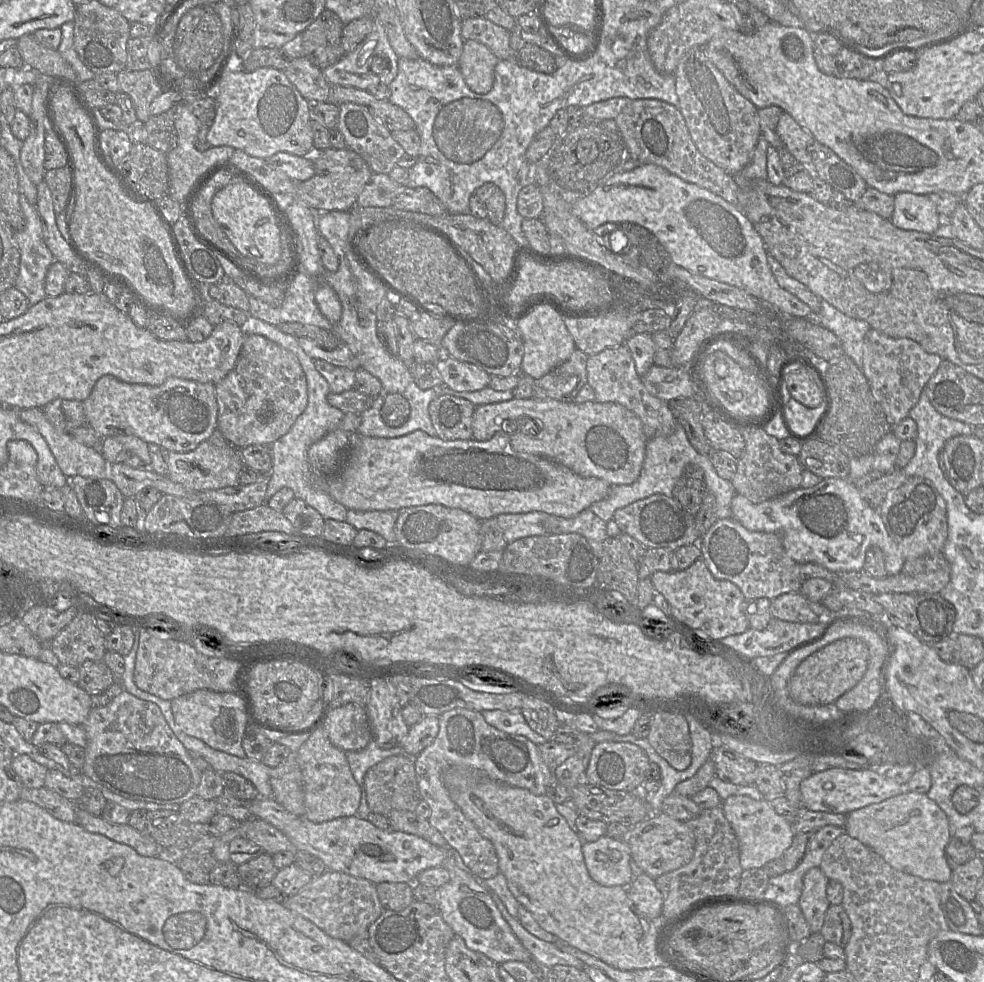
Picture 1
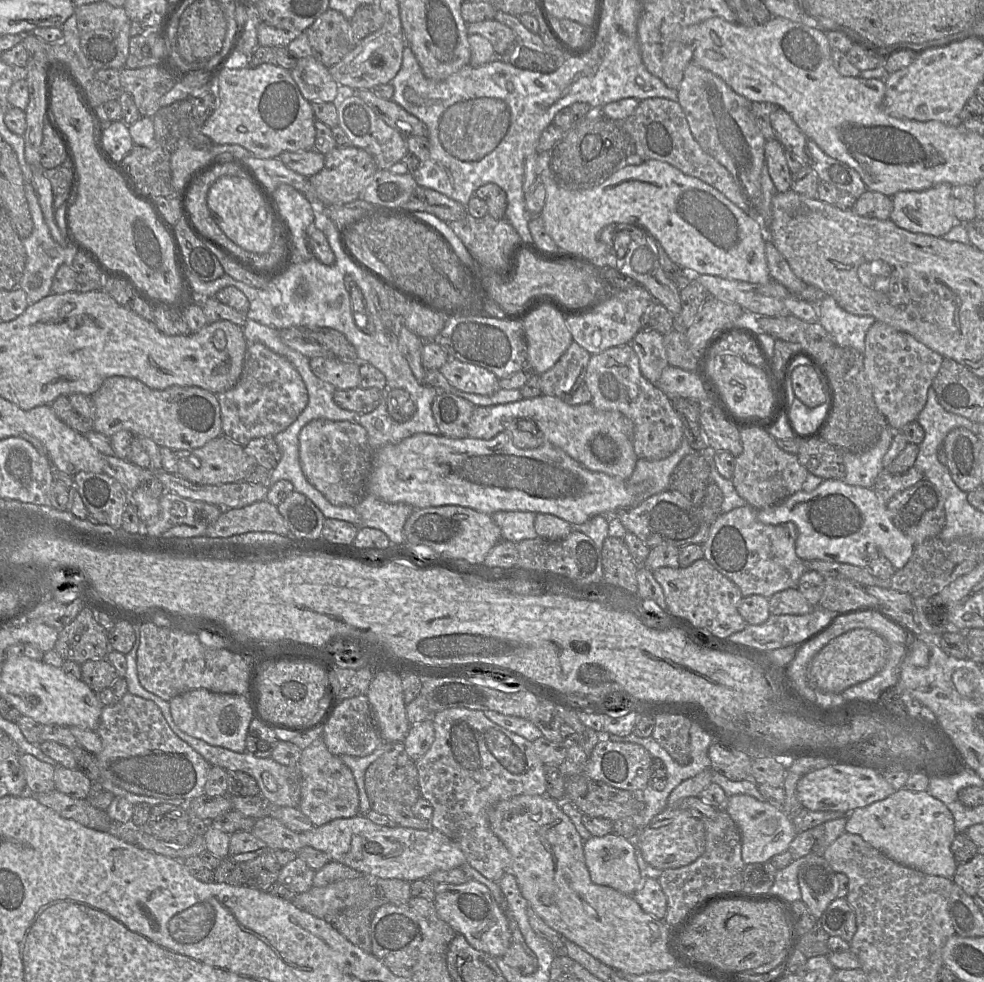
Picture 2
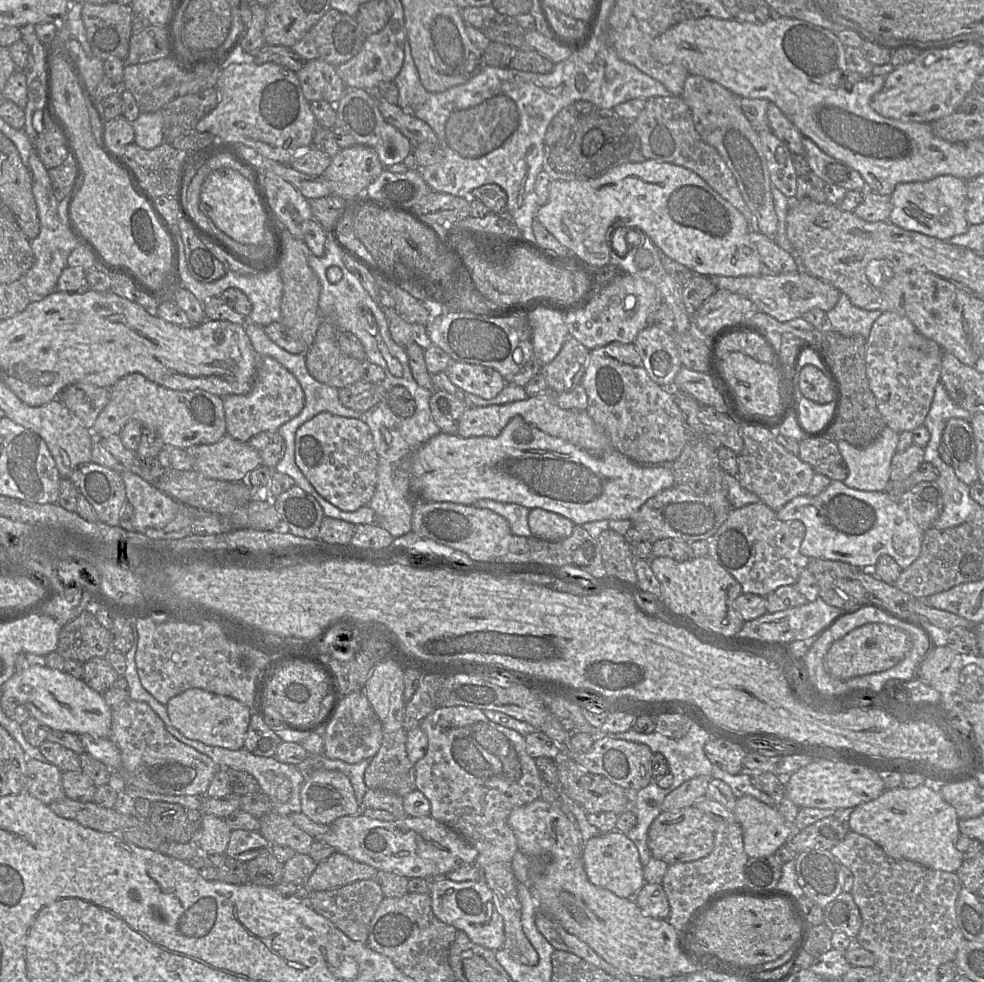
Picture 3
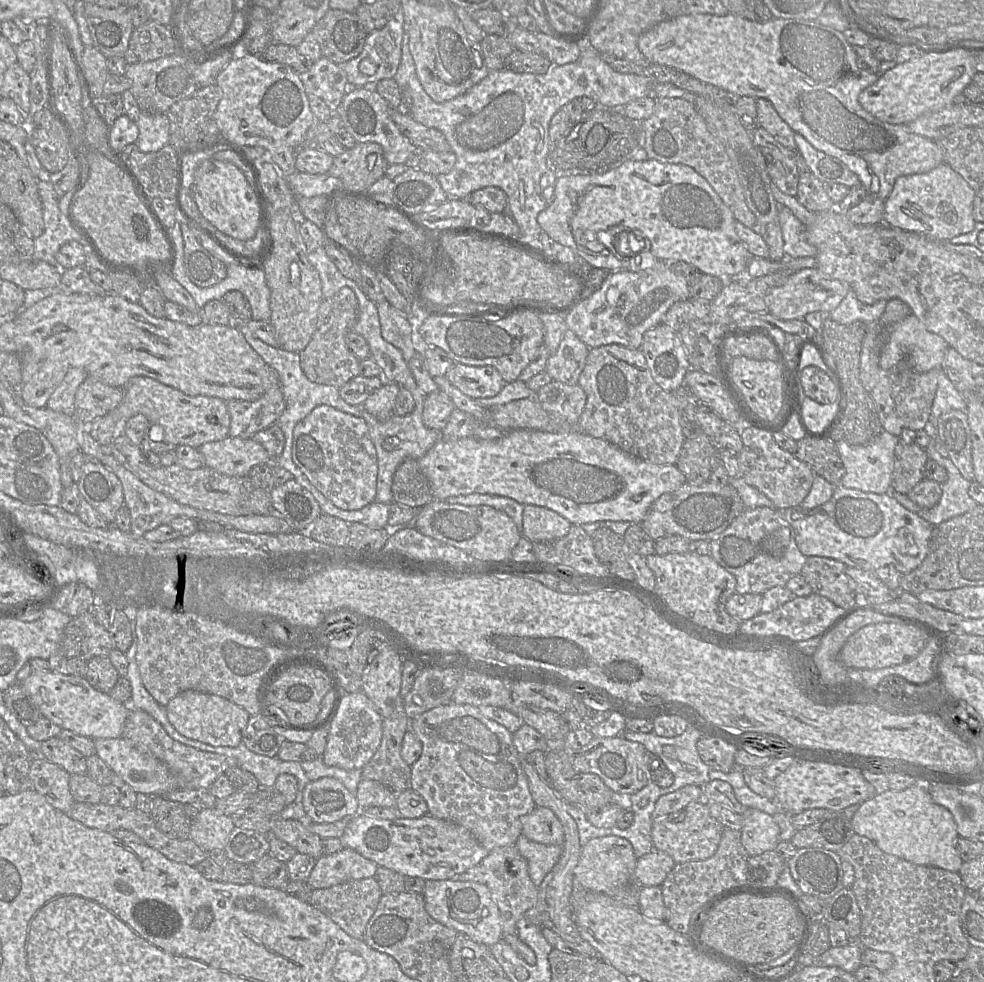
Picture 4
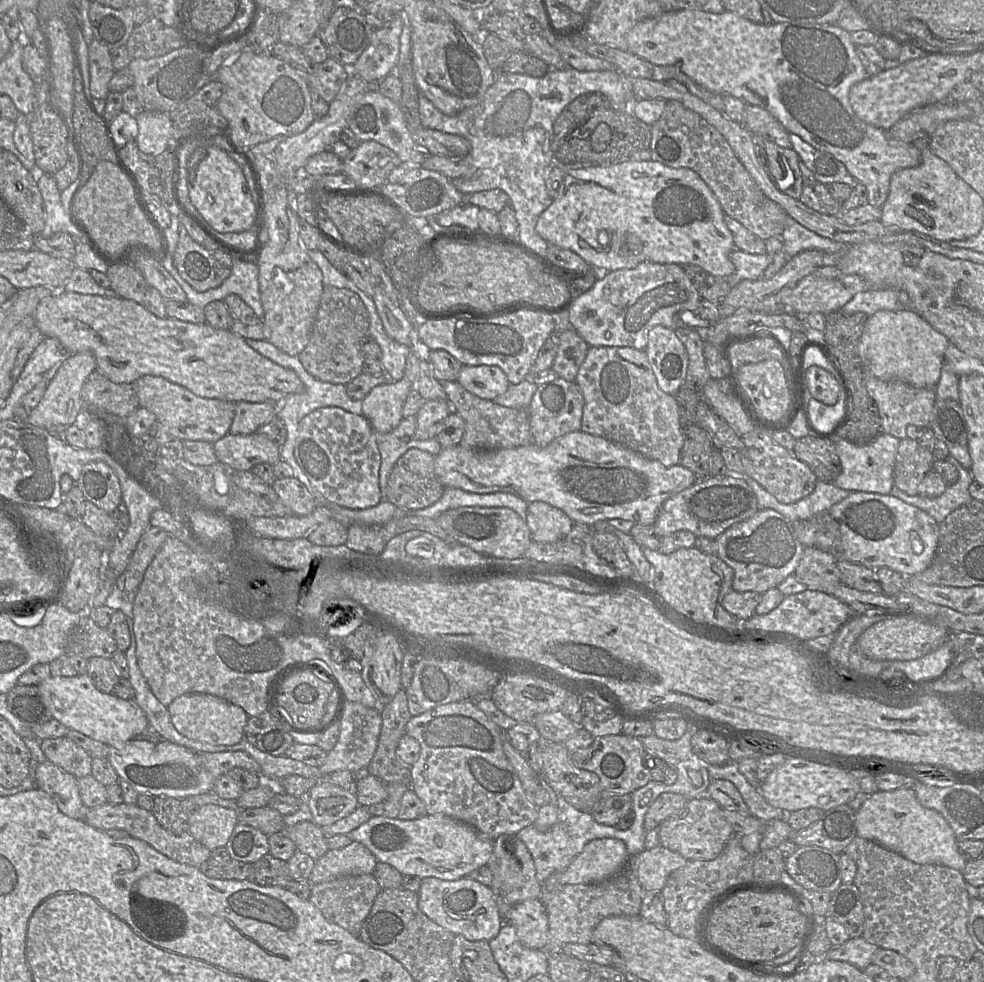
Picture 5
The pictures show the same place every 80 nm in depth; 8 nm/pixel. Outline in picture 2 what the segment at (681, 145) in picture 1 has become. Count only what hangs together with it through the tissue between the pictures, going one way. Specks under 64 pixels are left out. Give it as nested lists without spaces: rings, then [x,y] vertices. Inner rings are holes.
[[[647,98],[639,102],[632,115],[622,121],[623,129],[635,143],[636,154],[644,161],[660,160],[686,175],[700,179],[721,192],[745,213],[752,215],[752,207],[731,173],[712,156],[702,150],[693,137],[682,107],[666,98]]]

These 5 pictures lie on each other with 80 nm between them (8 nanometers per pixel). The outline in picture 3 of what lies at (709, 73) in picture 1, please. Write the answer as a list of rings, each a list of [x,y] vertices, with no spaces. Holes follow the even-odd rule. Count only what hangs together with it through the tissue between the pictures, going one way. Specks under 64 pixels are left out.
[[[688,75],[680,97],[691,110],[693,123],[702,140],[714,147],[733,173],[740,193],[758,222],[758,231],[774,239],[778,217],[771,192],[771,179],[763,155],[759,133],[756,132],[740,107],[740,98],[717,82],[699,75]]]

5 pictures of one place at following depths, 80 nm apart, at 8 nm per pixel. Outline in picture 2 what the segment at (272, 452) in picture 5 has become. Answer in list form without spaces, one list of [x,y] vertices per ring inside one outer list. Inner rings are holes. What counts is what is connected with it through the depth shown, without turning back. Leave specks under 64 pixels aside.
[[[225,435],[209,441],[203,447],[193,450],[178,450],[176,453],[177,473],[183,478],[201,485],[220,485],[244,481],[249,469],[256,463],[244,447]]]

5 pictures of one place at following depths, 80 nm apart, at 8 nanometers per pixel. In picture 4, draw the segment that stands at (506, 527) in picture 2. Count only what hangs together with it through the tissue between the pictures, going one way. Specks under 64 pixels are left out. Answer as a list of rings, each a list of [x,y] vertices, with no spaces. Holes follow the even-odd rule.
[[[478,494],[451,496],[445,500],[449,504],[465,506],[490,506],[506,513],[516,524],[519,531],[523,530],[524,505],[505,496]]]

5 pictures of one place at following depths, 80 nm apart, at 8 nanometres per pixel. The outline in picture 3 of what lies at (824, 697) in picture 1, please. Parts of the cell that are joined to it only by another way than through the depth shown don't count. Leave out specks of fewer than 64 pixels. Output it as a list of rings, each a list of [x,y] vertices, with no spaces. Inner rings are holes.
[[[882,623],[865,624],[831,645],[823,660],[824,668],[828,675],[842,681],[883,672],[903,660],[910,646],[910,637],[901,628]]]

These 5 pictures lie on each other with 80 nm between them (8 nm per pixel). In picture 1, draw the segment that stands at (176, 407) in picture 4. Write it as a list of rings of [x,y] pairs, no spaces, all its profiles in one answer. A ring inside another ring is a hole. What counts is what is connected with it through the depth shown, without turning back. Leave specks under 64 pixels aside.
[[[105,375],[96,382],[90,396],[83,401],[83,405],[87,424],[89,424],[102,437],[106,438],[132,435],[142,439],[148,444],[155,444],[160,446],[162,449],[172,452],[190,452],[196,449],[202,442],[208,440],[213,432],[217,429],[218,403],[216,400],[215,384],[213,383],[200,383],[192,380],[169,378],[159,386],[150,386],[143,384],[129,384],[118,380],[114,376]]]

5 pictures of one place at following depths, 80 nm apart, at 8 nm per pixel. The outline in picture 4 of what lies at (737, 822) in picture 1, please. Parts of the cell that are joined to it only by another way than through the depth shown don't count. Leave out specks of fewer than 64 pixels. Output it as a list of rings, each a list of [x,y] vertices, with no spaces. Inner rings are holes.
[[[747,808],[741,829],[742,845],[750,856],[774,850],[780,843],[780,829],[773,816],[754,808]]]

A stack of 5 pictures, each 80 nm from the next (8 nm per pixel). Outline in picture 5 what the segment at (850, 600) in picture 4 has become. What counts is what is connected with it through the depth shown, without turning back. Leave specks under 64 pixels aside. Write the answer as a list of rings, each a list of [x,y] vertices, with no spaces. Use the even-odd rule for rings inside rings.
[[[805,547],[793,574],[808,590],[832,595],[841,584],[837,558],[815,547]]]

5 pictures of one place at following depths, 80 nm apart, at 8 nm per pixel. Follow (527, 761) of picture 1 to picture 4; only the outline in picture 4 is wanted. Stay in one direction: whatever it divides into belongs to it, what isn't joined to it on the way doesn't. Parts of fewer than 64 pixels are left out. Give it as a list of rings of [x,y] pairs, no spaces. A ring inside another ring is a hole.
[[[451,702],[410,720],[410,730],[422,743],[421,756],[411,765],[411,788],[425,799],[428,813],[468,828],[489,852],[495,848],[515,845],[522,834],[521,817],[531,813],[536,804],[520,764],[519,753],[513,744],[513,734],[470,704]]]

